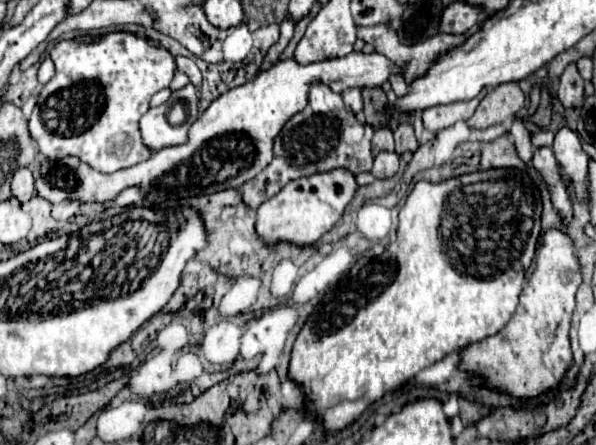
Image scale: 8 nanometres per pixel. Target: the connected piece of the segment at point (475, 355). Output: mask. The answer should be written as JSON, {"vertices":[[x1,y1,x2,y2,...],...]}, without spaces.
{"vertices":[[548,229,542,235,536,251,536,269,520,293,516,313,502,331,468,345,462,353,460,367,478,371,488,379,490,387,516,397,528,399,556,387,572,363,568,329,580,283,580,259,572,237,566,231]]}

